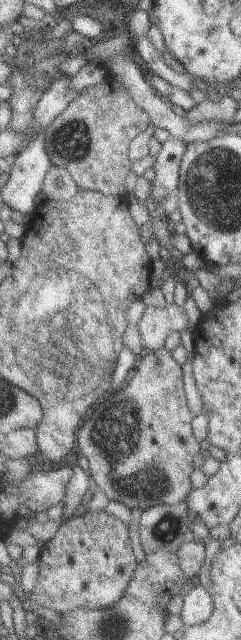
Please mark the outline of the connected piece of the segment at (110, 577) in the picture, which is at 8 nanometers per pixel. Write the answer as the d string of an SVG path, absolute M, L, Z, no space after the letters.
M104 510L88 512L62 522L52 539L41 545L37 559L38 577L34 587L21 597L32 605L35 612L49 609L60 615L66 615L74 609L99 609L114 605L122 597L136 568L126 525Z

